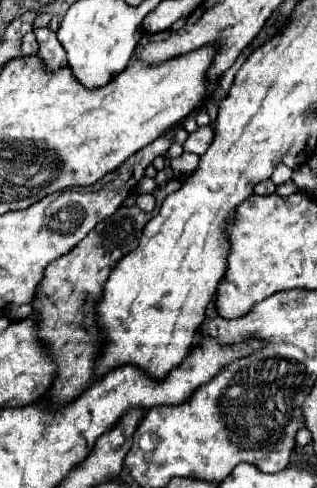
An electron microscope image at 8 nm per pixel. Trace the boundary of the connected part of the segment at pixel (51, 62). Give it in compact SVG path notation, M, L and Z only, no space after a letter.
M39 27L35 29L35 37L39 41L39 57L47 63L51 71L65 67L67 65L67 55L63 51L63 45L57 39L57 33L49 27Z

